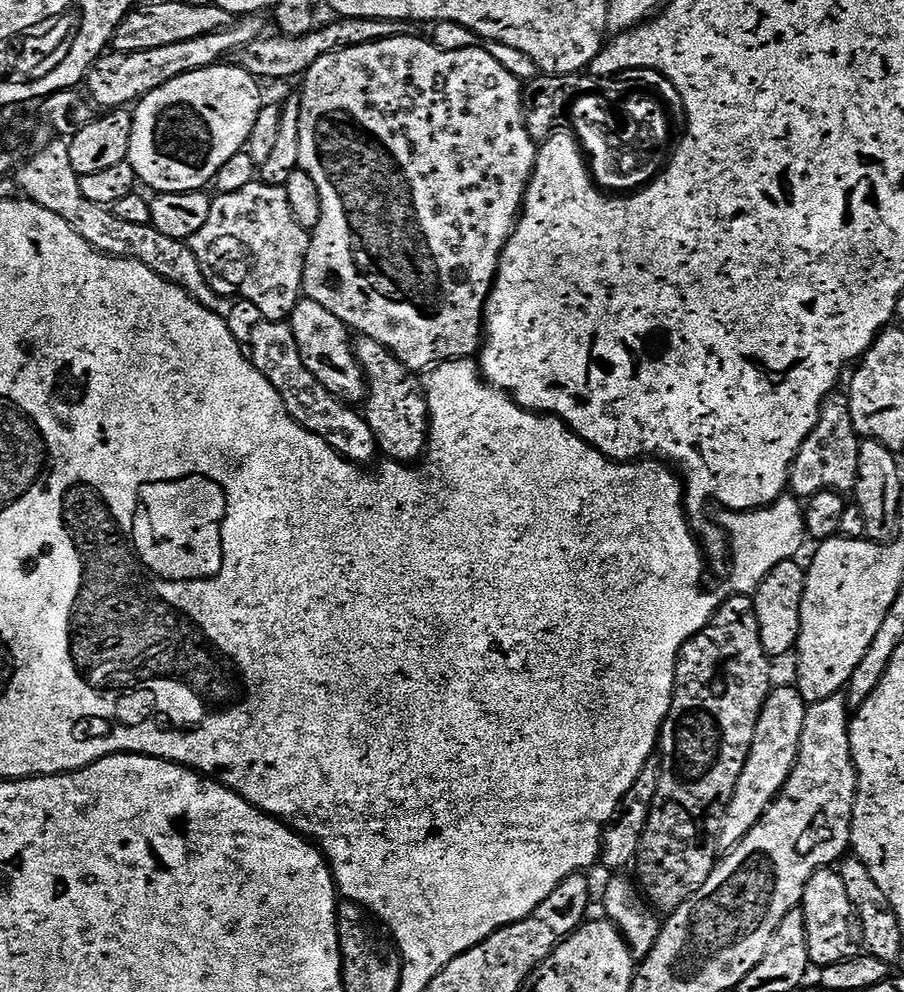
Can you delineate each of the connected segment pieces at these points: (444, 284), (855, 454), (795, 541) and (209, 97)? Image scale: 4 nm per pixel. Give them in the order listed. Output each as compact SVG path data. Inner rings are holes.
M407 34L375 40L362 46L339 48L337 52L318 58L318 62L314 62L308 71L312 73L312 84L320 84L316 92L324 92L324 108L315 107L306 116L312 123L311 143L315 145L320 140L334 140L334 160L344 162L334 168L334 174L340 178L326 180L316 186L308 173L300 172L286 186L286 198L291 202L299 224L314 230L314 239L308 250L308 265L304 268L303 295L318 302L318 306L326 306L326 310L347 324L353 333L388 348L413 373L431 370L446 360L475 357L482 348L486 305L492 285L496 282L496 271L500 269L500 257L504 255L504 248L512 237L524 207L528 185L532 183L532 173L536 170L538 144L532 140L527 128L526 102L524 104L519 78L498 57L480 48L456 48L453 52L447 52L428 40L419 40Z
M840 394L829 396L820 413L820 420L816 423L816 429L808 435L792 464L791 491L800 498L811 498L819 492L851 493L859 476L861 443L852 425L847 399Z
M785 494L775 504L767 508L757 508L755 512L742 512L739 515L743 520L748 520L746 526L746 550L750 556L750 568L740 572L738 582L732 580L732 588L736 588L741 594L755 593L763 578L760 572L768 576L772 570L783 560L791 560L797 554L796 551L806 541L805 509L800 509L801 501L795 495Z
M213 66L210 68L201 68L199 72L188 72L184 76L174 78L170 82L166 82L150 96L144 97L142 103L139 105L140 117L136 121L131 121L130 124L130 145L128 150L128 160L130 167L136 174L136 179L141 185L145 184L148 188L153 188L153 193L159 194L161 192L198 192L207 189L208 183L215 181L219 177L220 172L227 163L235 156L241 155L245 151L246 145L252 136L255 122L258 121L260 109L265 106L266 100L260 97L260 88L262 88L261 81L257 80L246 70L237 68L235 66Z

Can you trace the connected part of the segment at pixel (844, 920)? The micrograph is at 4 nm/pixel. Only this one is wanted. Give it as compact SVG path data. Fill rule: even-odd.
M825 870L816 872L804 888L802 915L806 934L808 935L808 958L813 965L818 964L821 969L832 964L842 963L845 960L855 960L862 952L862 925L860 917L856 914L856 905L852 903L850 894L846 894L846 886L842 886L839 871Z

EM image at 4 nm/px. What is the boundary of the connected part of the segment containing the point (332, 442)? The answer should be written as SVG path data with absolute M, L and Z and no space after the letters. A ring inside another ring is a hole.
M259 322L248 332L248 340L252 343L250 359L252 365L278 390L286 410L310 434L318 434L344 459L357 466L368 466L378 456L378 439L374 430L367 424L365 417L355 407L340 400L310 370L306 370L306 362L302 362L302 350L298 350L298 338L294 336L291 323Z

